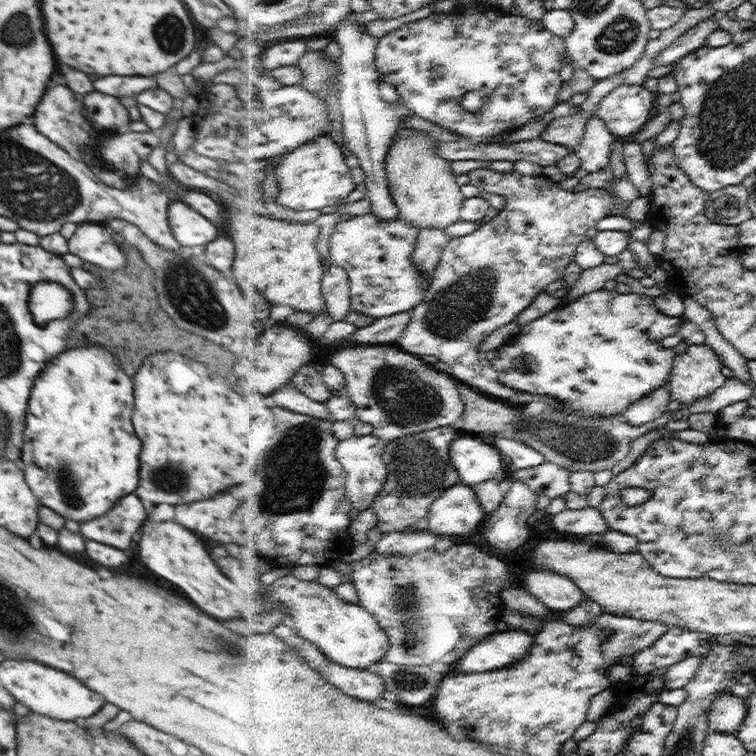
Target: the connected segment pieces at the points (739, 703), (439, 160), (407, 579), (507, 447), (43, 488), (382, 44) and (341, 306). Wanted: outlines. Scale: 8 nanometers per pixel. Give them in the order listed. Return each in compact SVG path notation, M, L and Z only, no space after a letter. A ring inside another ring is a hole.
M722 693L711 706L710 730L726 733L736 733L747 718L748 706L744 698Z
M403 126L387 162L391 192L400 207L401 218L417 228L448 228L463 218L467 202L462 185L452 170L452 160L439 153L441 142L426 132Z
M457 542L445 553L438 552L435 548L431 548L426 552L420 552L413 556L381 554L381 552L376 550L365 559L354 561L353 565L355 568L354 581L361 598L361 605L365 606L374 616L376 616L384 627L384 630L388 631L391 638L391 649L389 650L387 660L396 664L450 666L450 668L454 668L454 666L456 666L456 660L464 658L470 649L474 649L475 646L479 645L486 637L490 637L491 634L499 631L498 622L500 622L502 616L507 611L505 600L503 599L503 592L506 589L511 589L515 586L512 585L512 582L510 581L510 574L512 574L510 564L504 562L502 558L498 558L498 556L492 556L492 554L484 552L484 548L480 548L480 546L476 546L474 543Z
M498 437L495 444L515 471L535 468L547 462L547 457L537 448L518 439Z
M82 346L82 348L72 348L62 354L58 354L51 364L36 377L35 385L30 390L28 409L25 414L26 429L22 436L22 448L20 453L20 463L25 474L28 486L36 496L40 505L58 512L64 518L84 522L92 518L98 518L106 514L123 496L133 493L138 488L138 454L140 454L140 440L134 434L130 416L134 408L134 396L132 396L132 377L128 376L115 362L115 356L109 350L101 346Z
M482 1L480 3L467 3L460 4L454 12L433 13L432 16L407 22L404 26L401 26L398 30L383 36L379 42L379 49L377 50L377 66L383 76L383 80L392 82L400 94L401 100L407 104L408 108L411 108L417 116L435 123L441 127L444 127L452 133L457 133L462 138L470 138L476 143L487 143L494 137L504 137L505 132L514 132L514 130L520 130L522 126L526 126L532 118L536 118L539 114L548 114L559 103L558 94L560 90L564 88L566 81L562 79L562 67L564 67L570 61L570 55L568 55L568 46L566 37L554 34L545 23L545 19L538 21L530 21L526 16L512 15L507 11L499 11L494 9L490 2ZM479 90L484 96L484 105L481 109L475 112L470 112L464 108L462 100L468 92L474 92Z
M334 264L327 267L323 293L327 298L329 313L335 321L344 321L353 311L352 285L349 272L344 267Z

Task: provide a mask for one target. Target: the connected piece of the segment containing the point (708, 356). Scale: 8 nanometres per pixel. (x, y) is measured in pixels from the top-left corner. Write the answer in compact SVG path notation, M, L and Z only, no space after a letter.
M705 343L688 345L688 350L675 362L670 382L672 399L690 405L712 395L728 381L720 371L722 367L712 347Z

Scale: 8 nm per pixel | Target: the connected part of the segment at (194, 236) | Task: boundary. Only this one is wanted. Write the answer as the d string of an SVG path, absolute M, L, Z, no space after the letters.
M182 200L168 205L167 219L174 238L186 249L206 246L222 233L221 228Z

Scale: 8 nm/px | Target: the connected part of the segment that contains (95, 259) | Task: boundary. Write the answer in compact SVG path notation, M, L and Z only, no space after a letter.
M85 223L78 225L67 239L68 253L80 257L84 263L101 269L117 271L125 265L125 254L110 235L112 230L105 224Z

